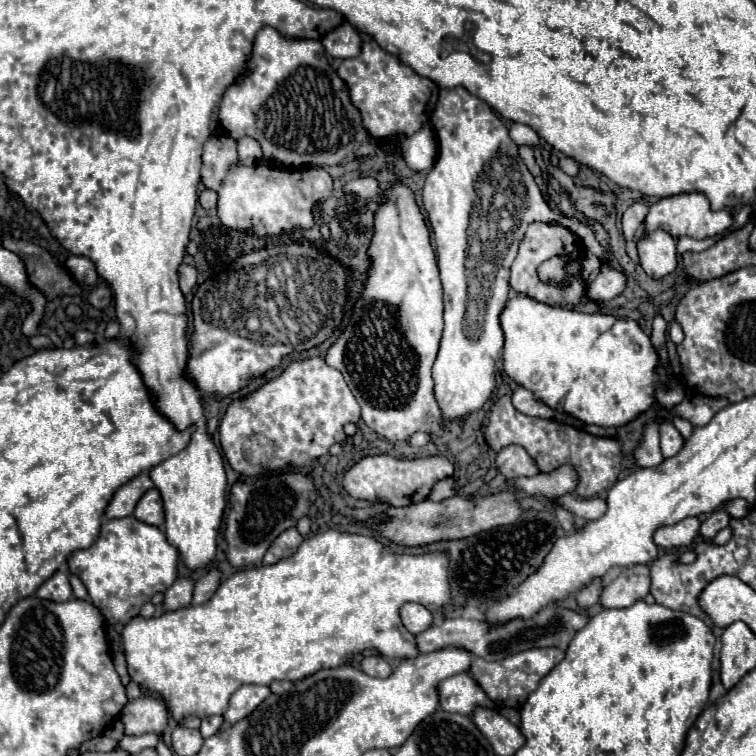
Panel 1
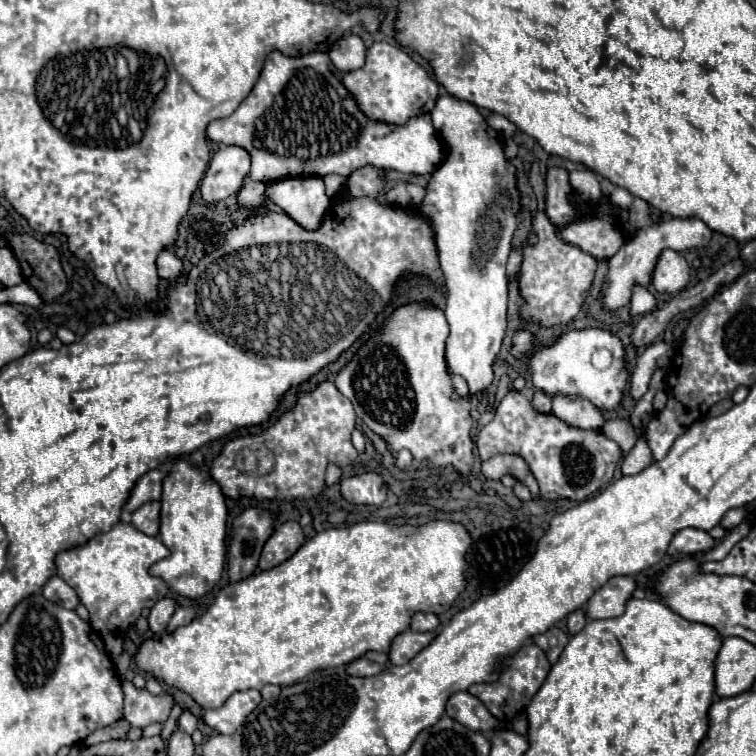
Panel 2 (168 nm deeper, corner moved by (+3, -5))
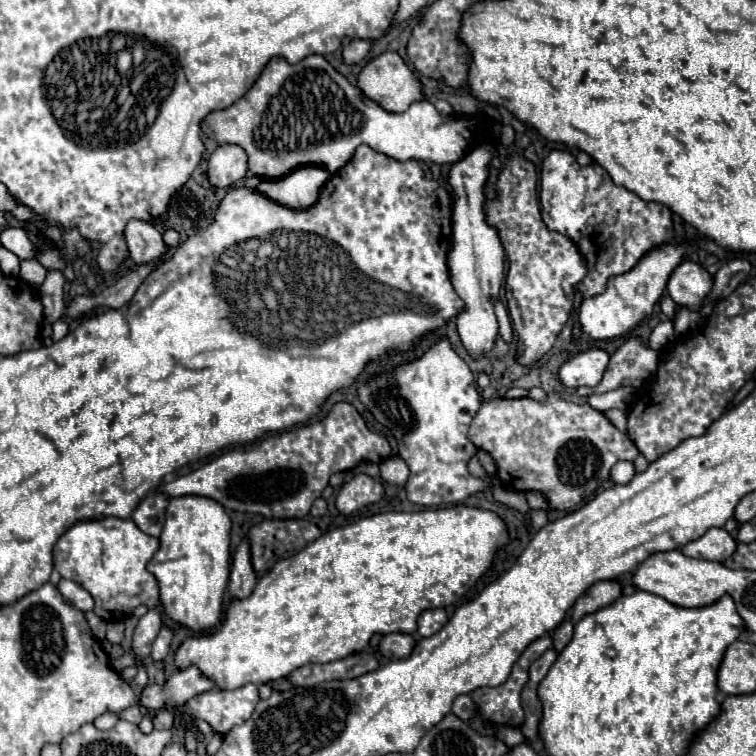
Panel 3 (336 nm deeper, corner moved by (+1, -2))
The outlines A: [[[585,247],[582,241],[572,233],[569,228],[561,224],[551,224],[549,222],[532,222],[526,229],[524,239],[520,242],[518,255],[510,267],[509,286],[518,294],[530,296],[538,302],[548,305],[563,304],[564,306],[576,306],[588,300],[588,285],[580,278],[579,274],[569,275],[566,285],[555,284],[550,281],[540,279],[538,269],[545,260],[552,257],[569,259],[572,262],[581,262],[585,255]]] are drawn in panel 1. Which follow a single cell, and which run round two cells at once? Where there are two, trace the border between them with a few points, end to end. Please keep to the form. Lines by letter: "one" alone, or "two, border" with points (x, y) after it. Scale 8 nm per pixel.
A: one

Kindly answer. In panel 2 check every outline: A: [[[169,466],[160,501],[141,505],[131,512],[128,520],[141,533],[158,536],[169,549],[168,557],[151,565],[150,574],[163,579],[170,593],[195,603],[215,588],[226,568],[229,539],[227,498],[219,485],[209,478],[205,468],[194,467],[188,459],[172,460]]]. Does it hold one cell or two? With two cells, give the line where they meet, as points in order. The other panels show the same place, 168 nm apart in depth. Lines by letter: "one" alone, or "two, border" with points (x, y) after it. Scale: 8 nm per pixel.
A: two, border (160, 501), (159, 518), (158, 535)

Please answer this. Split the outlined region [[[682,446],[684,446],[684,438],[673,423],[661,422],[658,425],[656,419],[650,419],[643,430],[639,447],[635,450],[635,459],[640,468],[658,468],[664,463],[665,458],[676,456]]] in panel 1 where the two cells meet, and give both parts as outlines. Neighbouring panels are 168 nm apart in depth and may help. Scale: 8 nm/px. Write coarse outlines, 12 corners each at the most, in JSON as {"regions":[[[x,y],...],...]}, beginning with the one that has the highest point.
{"regions":[[[656,419],[646,424],[635,459],[640,468],[664,463]],[[673,423],[659,425],[662,455],[672,458],[684,446]]]}

